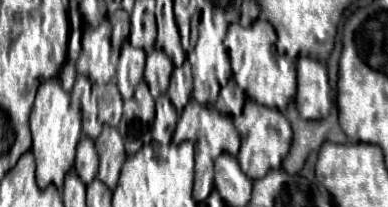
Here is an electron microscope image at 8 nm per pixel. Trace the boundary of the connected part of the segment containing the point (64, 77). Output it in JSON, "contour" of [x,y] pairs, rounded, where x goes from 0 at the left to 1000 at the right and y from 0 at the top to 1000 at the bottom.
{"contour":[[[173,304],[173,329],[157,348],[157,406],[165,435],[180,444],[191,415],[196,377],[196,324],[188,304]]]}

